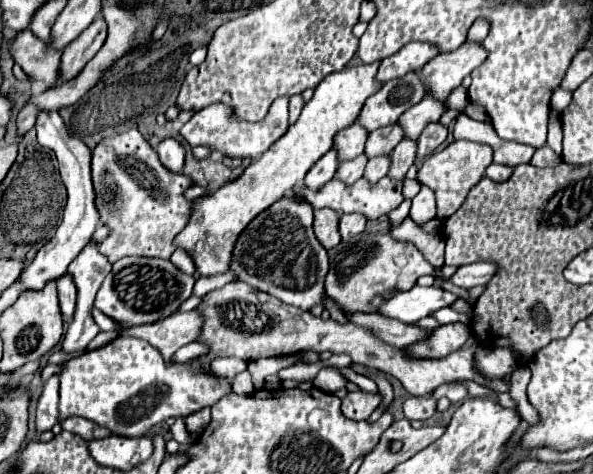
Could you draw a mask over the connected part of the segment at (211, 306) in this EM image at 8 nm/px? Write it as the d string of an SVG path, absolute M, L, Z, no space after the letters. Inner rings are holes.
M233 281L233 283L227 283L223 289L215 289L207 293L203 297L203 303L199 305L199 311L203 311L203 317L207 319L199 341L211 347L211 353L207 357L199 357L199 361L201 359L211 361L223 355L231 355L243 361L255 361L259 357L295 355L295 353L313 349L313 351L347 353L353 357L355 363L363 363L381 373L397 377L411 395L419 395L419 397L433 393L439 385L449 381L475 381L487 389L493 389L495 393L507 393L511 387L509 379L487 379L475 369L473 361L475 361L475 351L479 347L479 341L475 339L475 335L467 339L463 349L457 349L443 359L417 359L417 357L409 357L403 349L391 347L381 339L373 337L373 333L365 327L359 327L355 323L341 325L333 319L323 321L321 317L315 317L309 311L291 307L267 293L255 291L251 285L243 281Z

